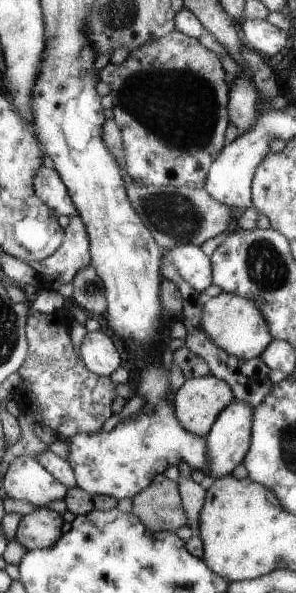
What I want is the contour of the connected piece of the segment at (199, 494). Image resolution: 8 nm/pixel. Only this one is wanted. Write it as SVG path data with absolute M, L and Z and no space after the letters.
M170 466L164 474L169 480L176 482L178 487L181 488L181 494L184 496L185 510L190 518L189 527L194 530L194 534L198 534L197 529L198 524L200 524L200 510L202 510L202 506L204 506L207 483L195 475L186 478L182 477L178 466Z

